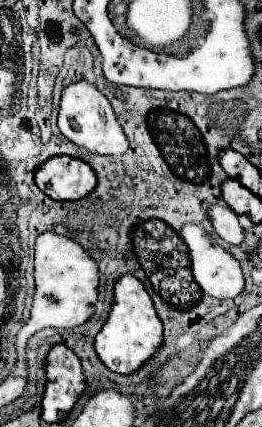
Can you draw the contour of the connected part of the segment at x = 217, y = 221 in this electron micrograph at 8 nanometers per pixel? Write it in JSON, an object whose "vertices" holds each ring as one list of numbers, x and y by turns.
{"vertices":[[212,205,210,211,210,221,216,229,216,233,230,245,240,245,244,241,244,229,238,223,238,215,230,207,220,207]]}

